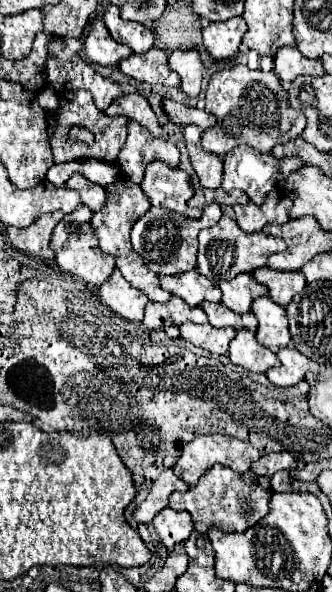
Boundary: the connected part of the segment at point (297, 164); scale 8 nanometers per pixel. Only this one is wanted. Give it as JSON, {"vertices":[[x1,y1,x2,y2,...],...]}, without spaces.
{"vertices":[[234,147,230,153,224,155,224,177,222,177,222,189,242,189,252,203,262,205,266,201,266,195,274,189,278,189,284,179,292,173,298,171,304,163,298,157,284,157,284,159,276,159,274,155,264,155,258,153,252,147]]}

